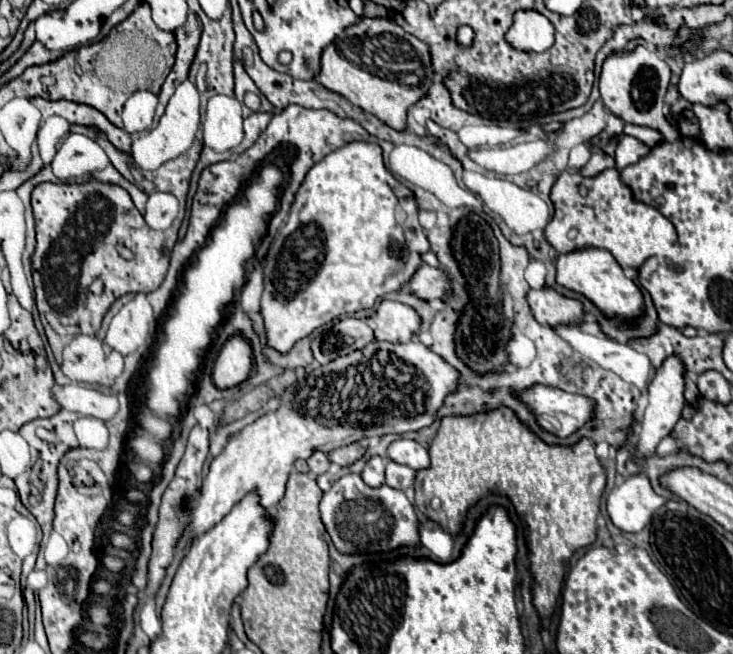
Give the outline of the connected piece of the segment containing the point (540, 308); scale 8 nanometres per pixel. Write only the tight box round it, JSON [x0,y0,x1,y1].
[528,289,584,327]

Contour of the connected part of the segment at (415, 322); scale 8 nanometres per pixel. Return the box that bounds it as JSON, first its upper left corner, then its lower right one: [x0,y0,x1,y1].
[370,301,420,343]

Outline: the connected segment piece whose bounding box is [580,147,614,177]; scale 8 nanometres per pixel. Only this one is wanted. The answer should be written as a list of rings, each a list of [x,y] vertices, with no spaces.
[[[590,147],[590,151],[592,151],[592,159],[582,167],[582,171],[580,171],[582,175],[594,177],[594,175],[598,175],[604,169],[608,169],[608,167],[614,165],[614,159],[610,155],[604,155],[598,147]]]

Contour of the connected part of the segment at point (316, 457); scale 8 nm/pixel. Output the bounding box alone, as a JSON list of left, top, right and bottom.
[308,451,330,475]

